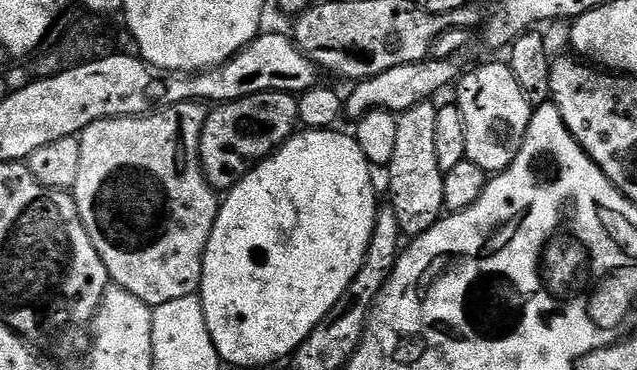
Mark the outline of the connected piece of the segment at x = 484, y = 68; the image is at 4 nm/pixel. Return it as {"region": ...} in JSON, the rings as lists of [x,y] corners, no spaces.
{"region":[[[508,64],[481,65],[468,73],[469,70],[455,85],[455,104],[463,115],[463,127],[467,131],[465,156],[471,163],[483,167],[485,173],[496,175],[511,167],[515,155],[519,155],[534,106],[527,103],[527,95],[515,83]]]}

